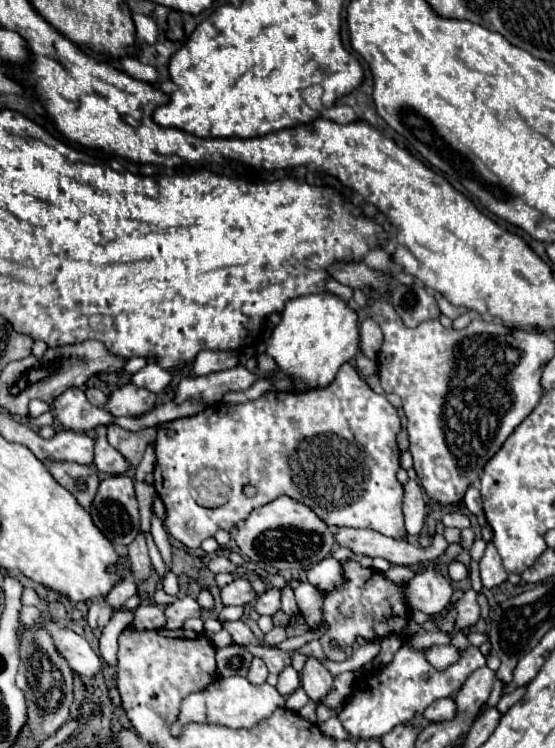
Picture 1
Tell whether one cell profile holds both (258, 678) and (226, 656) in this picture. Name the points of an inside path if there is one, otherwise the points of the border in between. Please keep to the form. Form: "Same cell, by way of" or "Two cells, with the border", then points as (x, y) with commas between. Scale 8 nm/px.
Two cells, with the border (247, 677), (250, 666), (252, 665), (252, 662), (254, 661), (255, 657)

